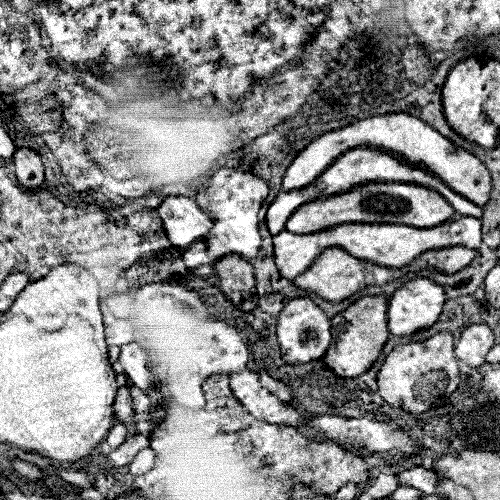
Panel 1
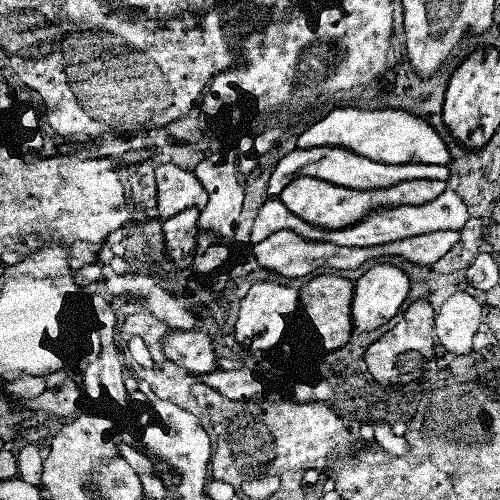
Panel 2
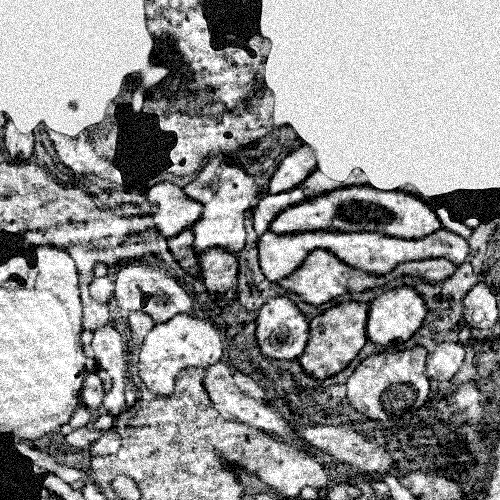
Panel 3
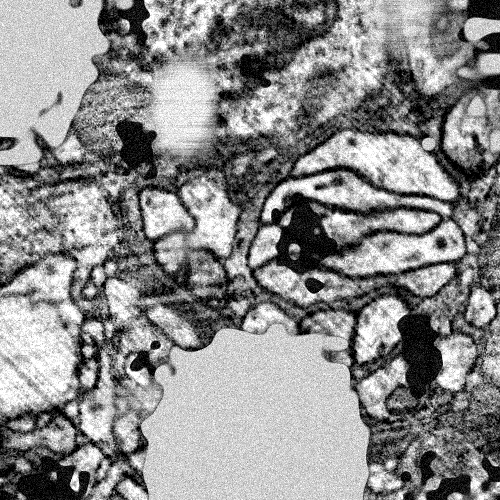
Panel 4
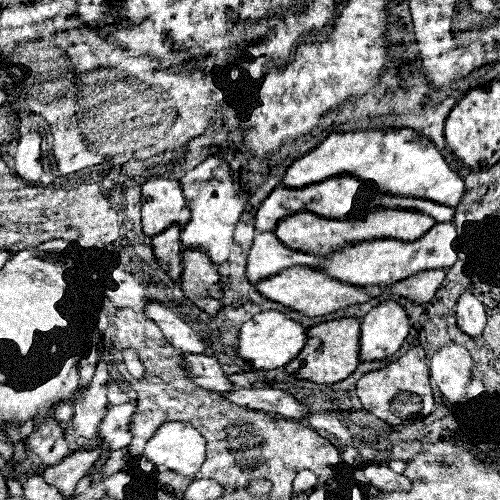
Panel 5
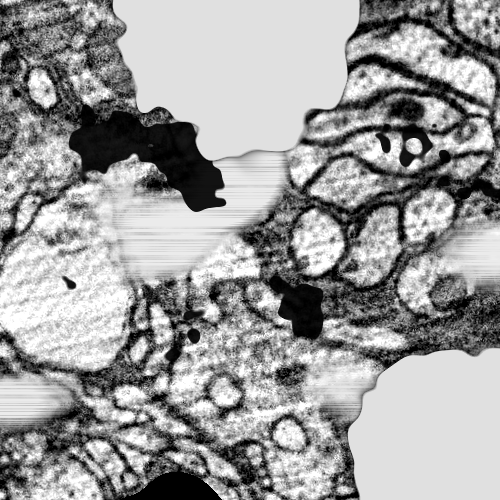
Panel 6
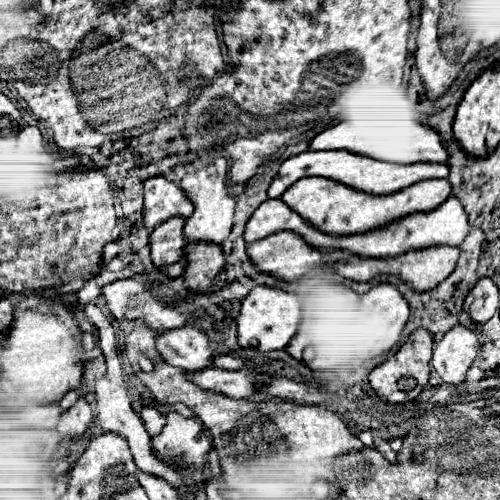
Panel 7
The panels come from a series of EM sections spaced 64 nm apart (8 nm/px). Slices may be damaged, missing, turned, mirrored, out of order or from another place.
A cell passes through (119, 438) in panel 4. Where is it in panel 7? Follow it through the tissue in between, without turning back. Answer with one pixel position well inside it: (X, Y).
(154, 422)

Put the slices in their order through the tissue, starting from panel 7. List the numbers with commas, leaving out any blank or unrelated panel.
7, 2, 4, 5, 6, 1, 3

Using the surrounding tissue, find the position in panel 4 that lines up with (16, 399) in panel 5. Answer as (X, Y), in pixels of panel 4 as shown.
(24, 405)

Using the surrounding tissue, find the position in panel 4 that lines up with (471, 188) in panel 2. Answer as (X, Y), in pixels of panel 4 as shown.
(467, 224)

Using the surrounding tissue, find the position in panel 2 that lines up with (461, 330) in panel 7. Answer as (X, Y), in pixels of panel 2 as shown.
(463, 301)

